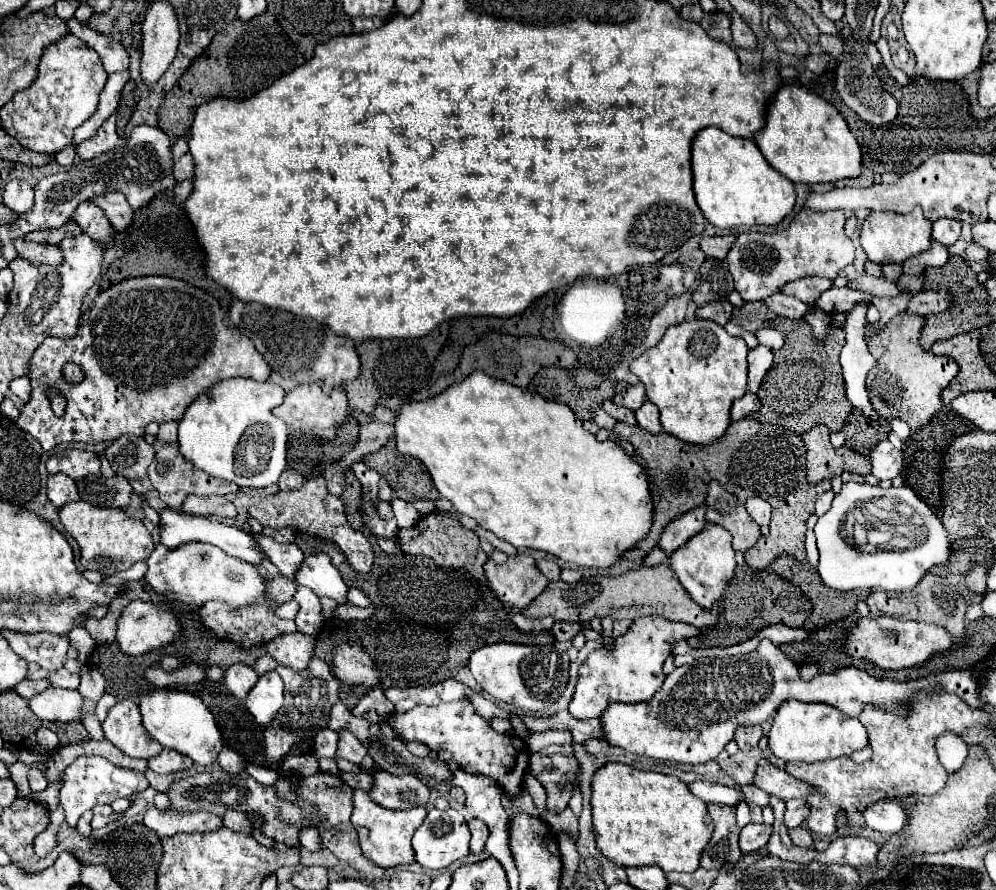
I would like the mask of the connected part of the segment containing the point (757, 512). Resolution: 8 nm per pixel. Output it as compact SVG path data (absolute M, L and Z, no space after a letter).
M749 498L747 502L745 502L745 506L747 506L747 512L751 514L751 518L757 522L757 524L762 526L768 526L771 521L771 504L769 502L765 502L763 498Z

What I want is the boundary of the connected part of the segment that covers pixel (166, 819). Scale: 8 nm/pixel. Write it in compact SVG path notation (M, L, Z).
M149 808L143 816L143 824L149 826L157 836L175 836L181 832L195 834L195 832L213 832L219 830L221 818L209 812L177 812L177 810L159 810Z

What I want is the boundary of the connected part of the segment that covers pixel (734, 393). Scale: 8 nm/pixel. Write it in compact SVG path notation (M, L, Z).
M691 320L669 326L661 342L631 362L631 372L643 382L645 396L659 408L661 426L667 434L689 444L711 444L719 440L731 424L729 410L733 400L747 392L747 344L743 338L729 336L723 326L711 320Z

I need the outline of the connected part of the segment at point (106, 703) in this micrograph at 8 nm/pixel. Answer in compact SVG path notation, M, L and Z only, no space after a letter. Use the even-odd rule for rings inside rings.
M105 692L105 694L101 696L101 700L97 702L97 710L95 710L95 716L99 718L99 722L103 722L103 720L105 720L107 710L109 710L115 702L117 702L117 700L115 700L115 696L113 696L113 694L109 694L109 692Z

